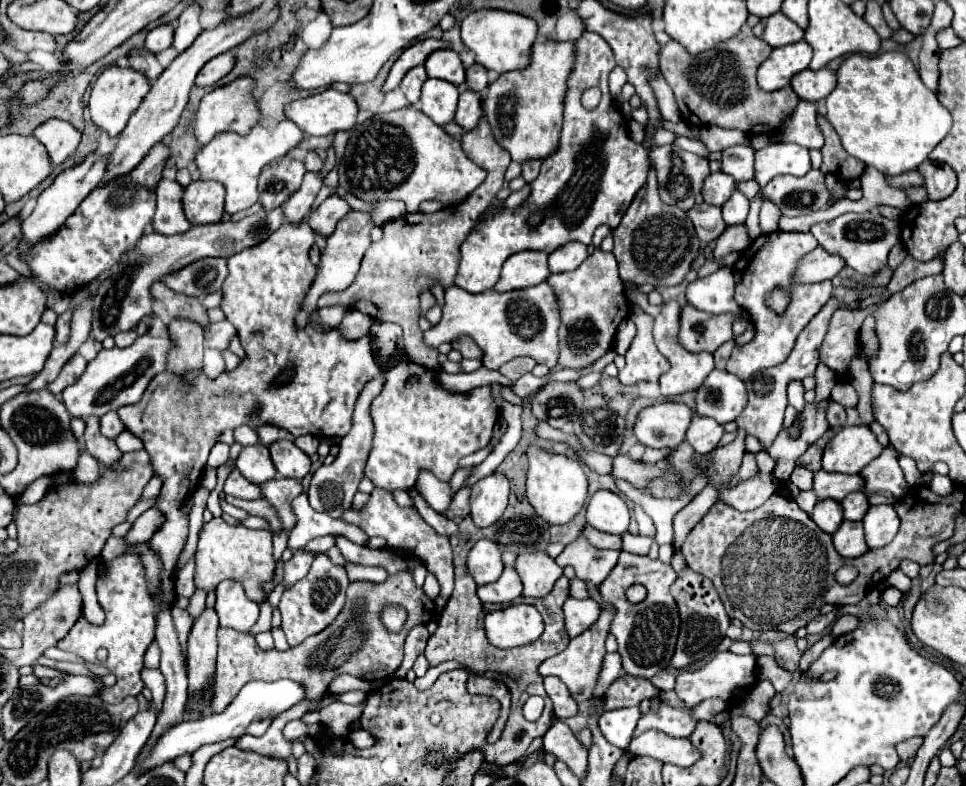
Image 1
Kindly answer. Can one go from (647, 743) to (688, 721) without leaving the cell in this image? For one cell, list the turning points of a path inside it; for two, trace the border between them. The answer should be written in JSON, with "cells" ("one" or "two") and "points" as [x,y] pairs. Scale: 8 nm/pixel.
{"cells":"two","points":[[632,738],[638,737],[639,735],[645,733],[645,731],[651,729],[658,729],[660,732],[666,733],[669,737],[688,738]]}

